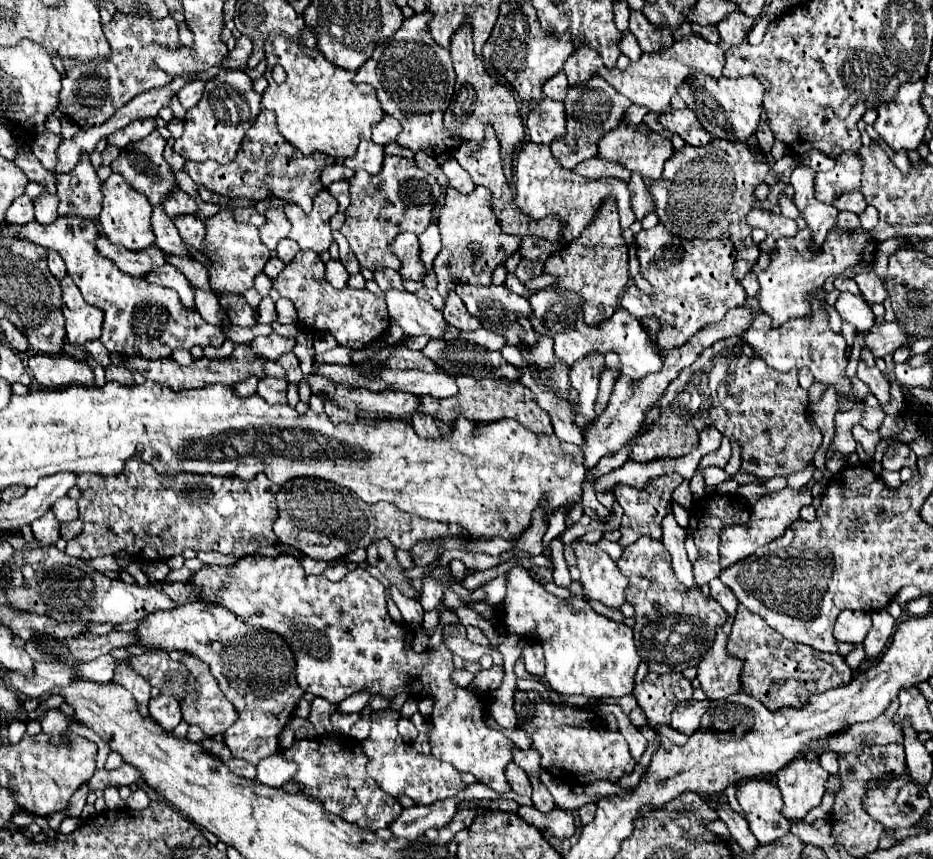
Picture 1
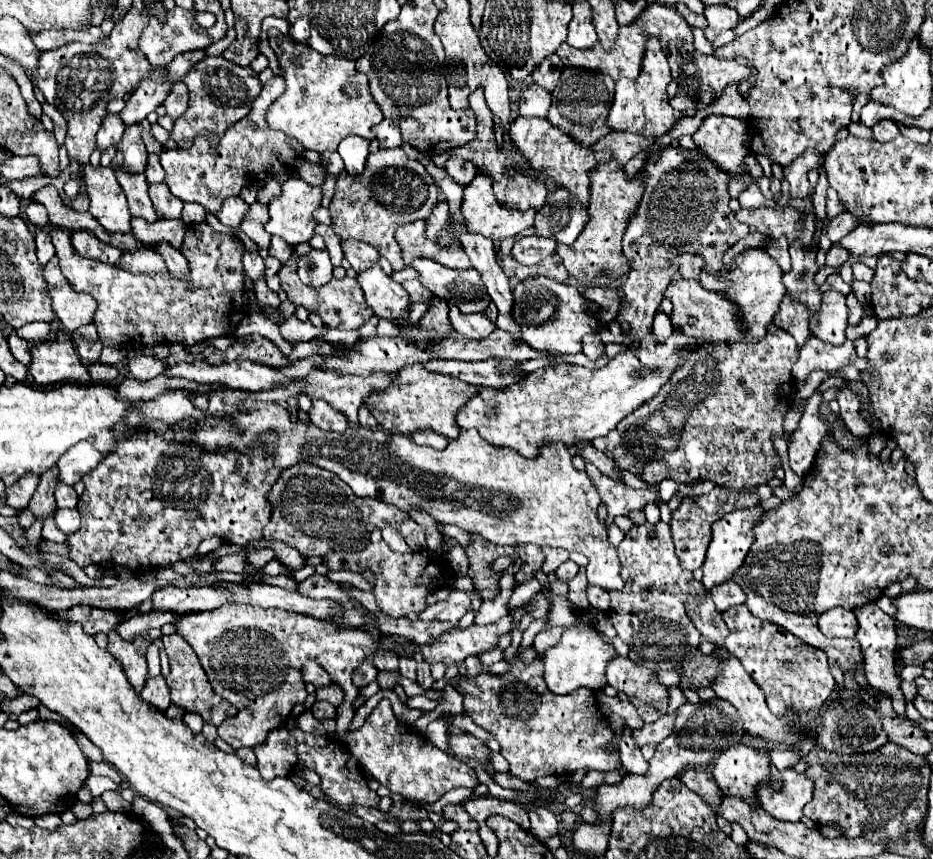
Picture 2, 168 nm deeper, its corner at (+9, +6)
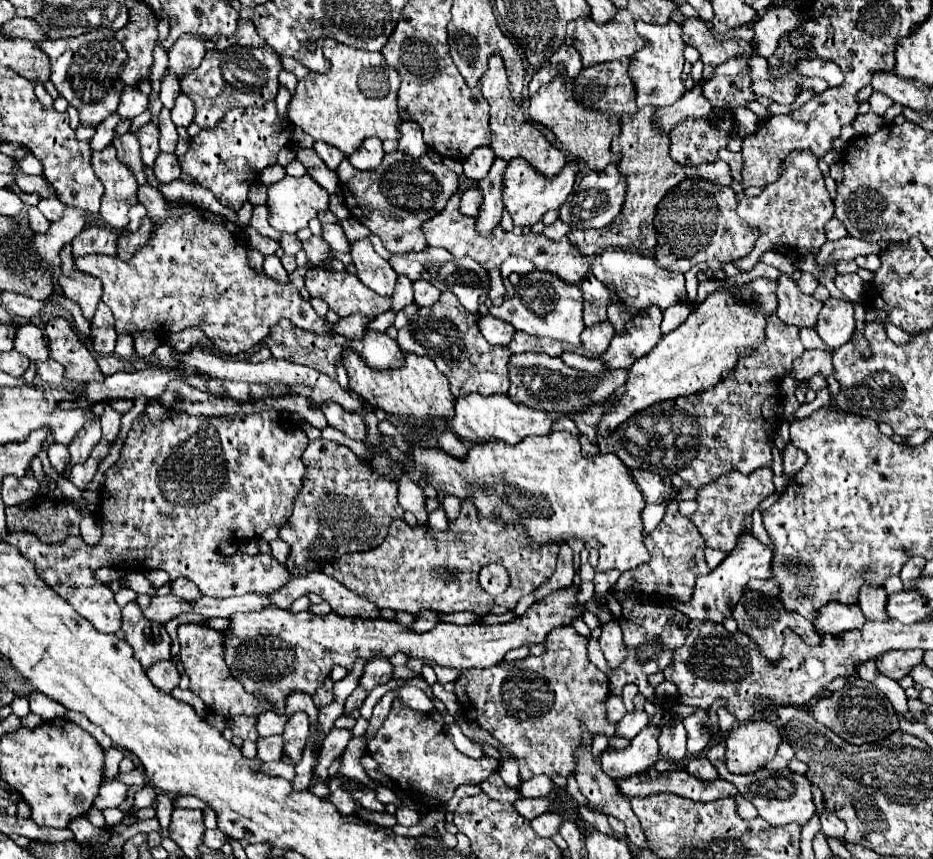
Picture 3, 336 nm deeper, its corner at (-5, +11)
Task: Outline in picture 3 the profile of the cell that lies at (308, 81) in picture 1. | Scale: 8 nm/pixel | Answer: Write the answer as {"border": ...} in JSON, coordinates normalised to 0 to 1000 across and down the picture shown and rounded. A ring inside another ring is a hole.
{"border":[[[345,45],[345,59],[354,69],[356,80],[349,87],[330,85],[317,101],[317,111],[309,122],[309,139],[324,148],[337,162],[364,173],[371,183],[384,176],[392,159],[429,162],[427,101],[429,87],[418,78],[409,62],[386,59],[358,45]]]}

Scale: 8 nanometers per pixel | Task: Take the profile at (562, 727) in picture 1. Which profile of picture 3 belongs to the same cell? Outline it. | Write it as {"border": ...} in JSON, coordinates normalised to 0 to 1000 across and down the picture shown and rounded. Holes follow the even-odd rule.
{"border":[[[609,730],[609,732],[594,732],[594,737],[589,737],[589,742],[585,742],[585,751],[583,751],[583,753],[585,753],[585,760],[579,763],[579,765],[566,763],[566,765],[559,767],[559,769],[547,769],[547,772],[544,772],[544,769],[538,769],[538,772],[534,772],[534,774],[529,774],[529,776],[525,776],[525,779],[504,779],[504,781],[495,781],[493,788],[489,790],[489,797],[487,797],[487,804],[484,804],[484,807],[489,809],[489,814],[491,814],[491,818],[495,821],[497,832],[499,832],[502,837],[506,837],[508,842],[512,842],[517,849],[521,849],[529,860],[534,860],[534,863],[538,865],[538,877],[540,877],[540,879],[549,879],[549,881],[555,886],[557,907],[559,907],[559,909],[566,909],[566,907],[570,907],[570,905],[574,905],[574,902],[587,902],[587,905],[592,905],[592,902],[605,902],[605,905],[609,905],[609,902],[613,900],[613,895],[615,895],[615,872],[620,870],[620,856],[622,856],[622,842],[624,842],[624,839],[628,842],[628,846],[632,849],[635,856],[647,853],[647,856],[656,858],[658,851],[660,851],[660,846],[654,844],[654,839],[650,837],[650,823],[647,823],[650,811],[652,811],[652,788],[630,767],[630,744],[622,742],[622,739],[615,735],[615,730]]]}

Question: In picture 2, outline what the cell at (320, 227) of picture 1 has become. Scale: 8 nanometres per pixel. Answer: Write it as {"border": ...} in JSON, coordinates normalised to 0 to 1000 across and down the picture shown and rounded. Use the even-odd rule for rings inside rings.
{"border":[[[309,207],[309,212],[302,214],[302,226],[298,231],[292,231],[287,237],[289,258],[285,261],[285,270],[292,275],[300,275],[311,286],[330,282],[337,275],[337,265],[341,261],[334,249],[343,240],[343,235],[345,235],[345,219],[343,217],[334,217],[334,214],[326,212],[324,207]]]}

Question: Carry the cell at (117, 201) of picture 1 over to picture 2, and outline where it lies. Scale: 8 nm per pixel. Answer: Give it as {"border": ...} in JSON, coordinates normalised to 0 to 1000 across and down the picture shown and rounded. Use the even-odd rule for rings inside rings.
{"border":[[[90,193],[90,214],[96,228],[94,247],[118,270],[139,272],[141,249],[137,244],[137,233],[129,221],[122,198],[111,193]]]}

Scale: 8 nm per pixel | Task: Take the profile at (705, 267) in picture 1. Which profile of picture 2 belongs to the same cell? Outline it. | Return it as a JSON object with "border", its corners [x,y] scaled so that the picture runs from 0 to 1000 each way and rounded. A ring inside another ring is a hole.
{"border":[[[733,293],[733,296],[727,296],[727,298],[722,298],[720,303],[718,303],[718,307],[720,310],[725,310],[727,312],[727,317],[731,319],[731,324],[733,326],[748,326],[748,321],[750,321],[750,317],[752,317],[752,312],[755,312],[755,300],[752,300],[752,296],[742,296],[742,293]]]}

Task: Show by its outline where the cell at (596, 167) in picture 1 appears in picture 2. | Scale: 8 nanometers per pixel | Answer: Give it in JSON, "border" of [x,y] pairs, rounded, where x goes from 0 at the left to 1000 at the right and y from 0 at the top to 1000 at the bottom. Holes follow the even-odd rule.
{"border":[[[650,156],[643,165],[635,170],[635,175],[637,177],[654,175],[656,182],[662,186],[662,191],[671,193],[675,184],[695,172],[699,165],[701,165],[699,161],[682,161],[682,156]]]}

